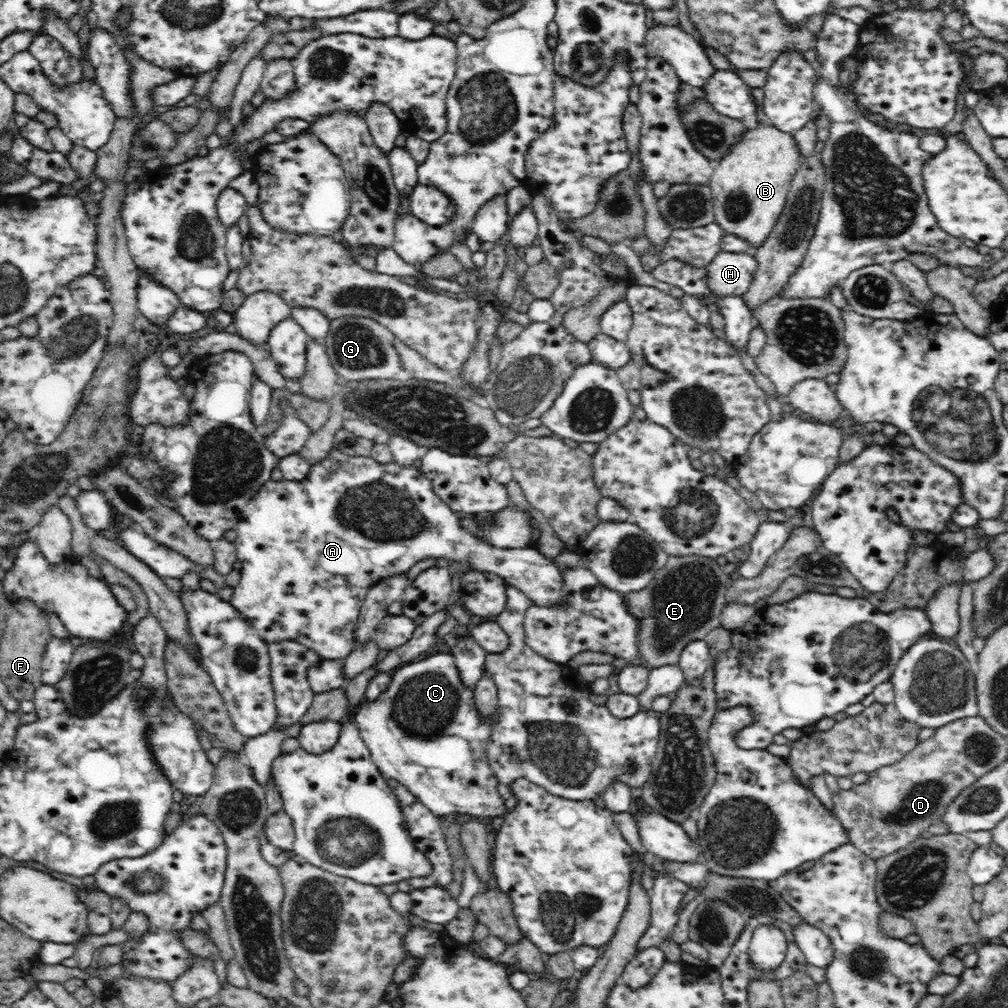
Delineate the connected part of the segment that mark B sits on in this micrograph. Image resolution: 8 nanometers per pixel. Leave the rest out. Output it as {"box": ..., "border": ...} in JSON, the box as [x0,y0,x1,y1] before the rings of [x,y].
{"box":[709,122,802,249],"border":[[[759,122],[755,130],[746,129],[733,148],[714,165],[709,186],[715,222],[727,235],[745,239],[756,249],[762,247],[785,208],[790,184],[802,160],[794,134]]]}

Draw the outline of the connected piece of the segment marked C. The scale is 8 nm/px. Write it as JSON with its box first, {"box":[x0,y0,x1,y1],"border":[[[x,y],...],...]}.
{"box":[354,654,508,818],"border":[[[452,654],[430,655],[420,664],[412,662],[395,670],[388,688],[376,700],[364,700],[356,708],[354,720],[380,774],[386,780],[392,779],[406,787],[429,811],[438,816],[470,814],[478,818],[494,818],[508,813],[486,750],[491,730],[499,723],[500,714],[495,711],[492,717],[484,717],[479,712],[473,690],[459,677]]]}

